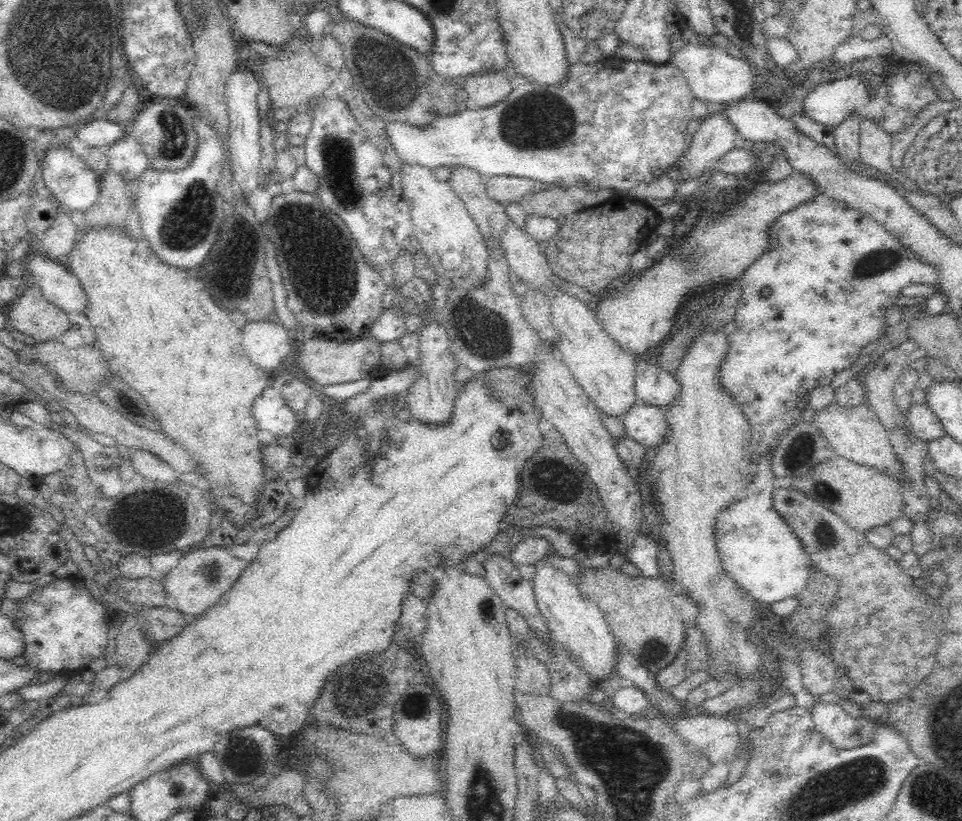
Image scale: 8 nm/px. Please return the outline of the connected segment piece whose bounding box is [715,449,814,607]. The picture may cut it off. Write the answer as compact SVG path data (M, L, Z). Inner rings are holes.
M771 449L762 454L748 495L728 506L718 515L715 524L721 566L740 588L765 607L788 597L797 597L807 587L814 570L802 541L773 510L772 492L777 477L771 467L773 452Z

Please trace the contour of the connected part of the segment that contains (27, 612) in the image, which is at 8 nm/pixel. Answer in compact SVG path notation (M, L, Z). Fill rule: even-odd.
M55 578L49 584L40 587L40 590L32 590L28 596L16 599L16 613L12 616L12 621L16 628L24 635L24 658L26 665L37 670L48 670L51 672L60 672L64 668L70 670L87 666L90 662L102 657L108 646L108 619L112 615L102 605L99 600L94 599L86 586L78 580L72 582L66 578Z

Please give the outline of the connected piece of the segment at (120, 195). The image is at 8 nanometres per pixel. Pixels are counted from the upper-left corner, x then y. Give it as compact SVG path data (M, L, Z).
M110 170L99 176L100 186L96 202L85 211L85 228L122 228L126 224L128 213L133 210L133 197L127 187L130 182L124 180L118 173Z

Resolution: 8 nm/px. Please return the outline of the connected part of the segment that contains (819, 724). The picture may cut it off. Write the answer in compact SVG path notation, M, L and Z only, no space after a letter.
M817 698L810 708L813 725L839 749L858 748L868 744L875 735L878 721L866 715L853 718L845 712L845 705L832 705Z

